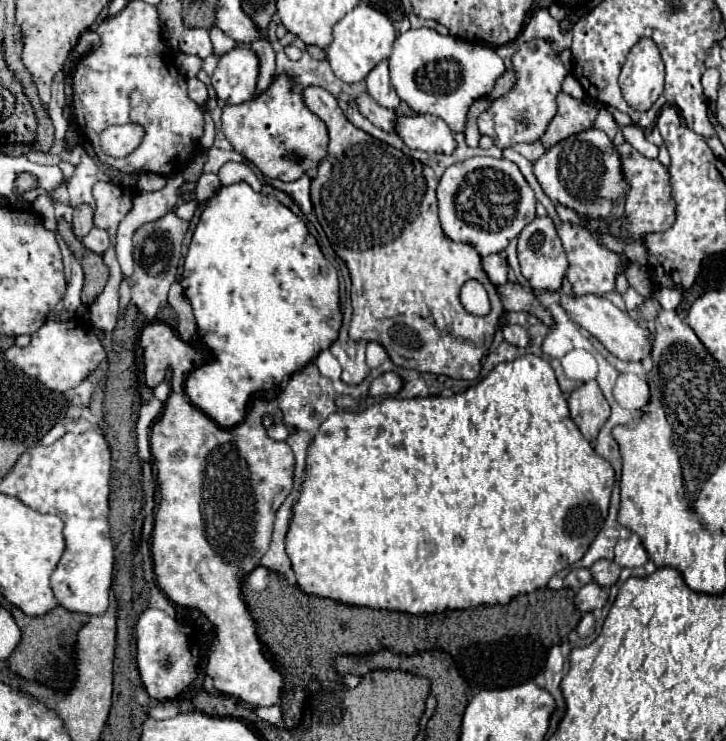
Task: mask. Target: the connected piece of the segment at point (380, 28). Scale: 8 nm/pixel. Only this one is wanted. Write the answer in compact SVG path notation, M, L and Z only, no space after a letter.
M358 3L350 13L346 13L332 29L332 43L328 45L326 53L328 53L328 63L332 67L332 71L346 83L356 83L356 81L362 81L370 69L382 61L382 59L388 59L390 51L392 51L392 43L396 39L396 33L394 33L394 27L390 23L390 19L364 5L364 3Z

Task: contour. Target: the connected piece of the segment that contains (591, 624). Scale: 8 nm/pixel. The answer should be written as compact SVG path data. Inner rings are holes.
M586 613L586 615L580 619L578 627L576 627L576 631L578 631L580 637L588 637L588 635L592 635L594 629L596 629L596 619L594 619L592 613Z

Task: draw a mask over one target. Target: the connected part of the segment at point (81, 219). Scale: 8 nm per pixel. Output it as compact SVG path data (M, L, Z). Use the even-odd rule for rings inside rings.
M78 205L78 207L74 209L72 231L74 231L74 235L76 235L78 239L86 237L88 231L94 227L94 223L92 223L92 215L94 215L94 211L92 211L90 205Z

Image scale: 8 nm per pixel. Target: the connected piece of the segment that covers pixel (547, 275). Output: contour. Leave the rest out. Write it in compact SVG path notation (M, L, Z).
M536 217L530 225L522 229L518 237L518 261L522 275L528 279L534 295L542 295L544 291L556 293L562 287L562 279L568 269L568 259L550 217Z

